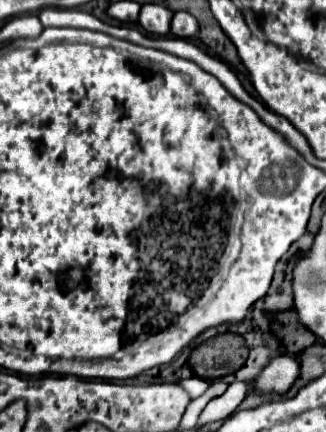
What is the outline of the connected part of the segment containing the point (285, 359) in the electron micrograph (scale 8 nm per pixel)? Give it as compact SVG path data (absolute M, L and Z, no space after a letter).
M278 355L274 361L270 361L260 377L250 385L256 387L258 391L276 391L276 393L286 393L292 383L296 381L300 365L292 355Z

